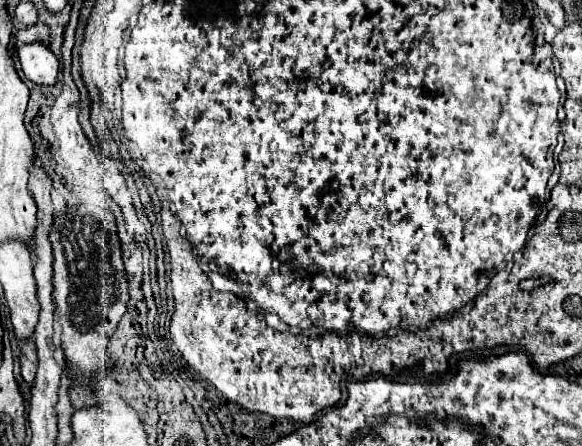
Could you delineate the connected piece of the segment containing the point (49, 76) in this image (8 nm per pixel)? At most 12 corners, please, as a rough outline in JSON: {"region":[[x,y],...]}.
{"region":[[43,43],[19,47],[25,77],[55,85],[59,61]]}

